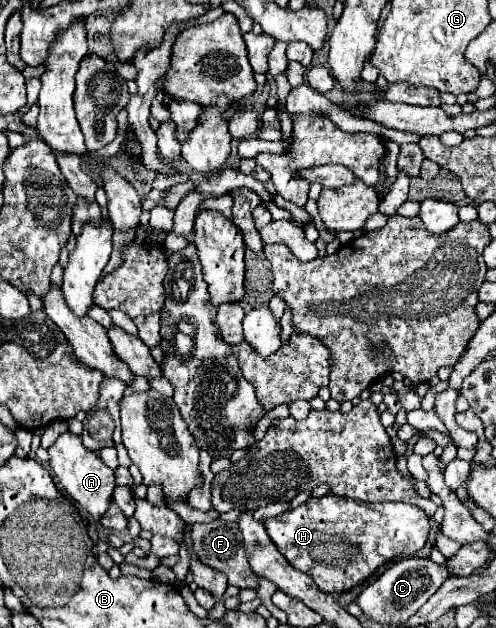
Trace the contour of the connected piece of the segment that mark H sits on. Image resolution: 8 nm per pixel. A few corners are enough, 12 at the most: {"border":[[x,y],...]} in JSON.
{"border":[[333,493],[263,521],[325,593],[417,553],[429,517]]}

